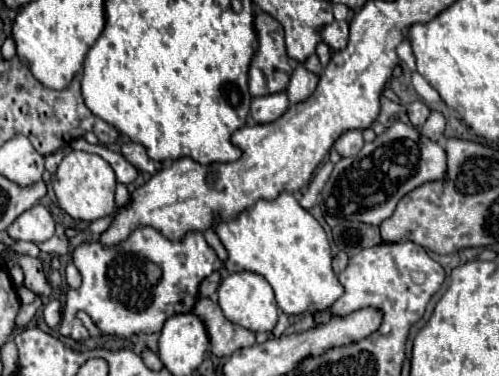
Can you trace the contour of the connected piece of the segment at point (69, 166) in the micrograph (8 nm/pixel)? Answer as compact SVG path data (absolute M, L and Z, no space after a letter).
M69 151L55 173L53 191L57 195L57 205L73 219L95 221L109 217L115 211L115 185L115 171L105 159L87 151Z

